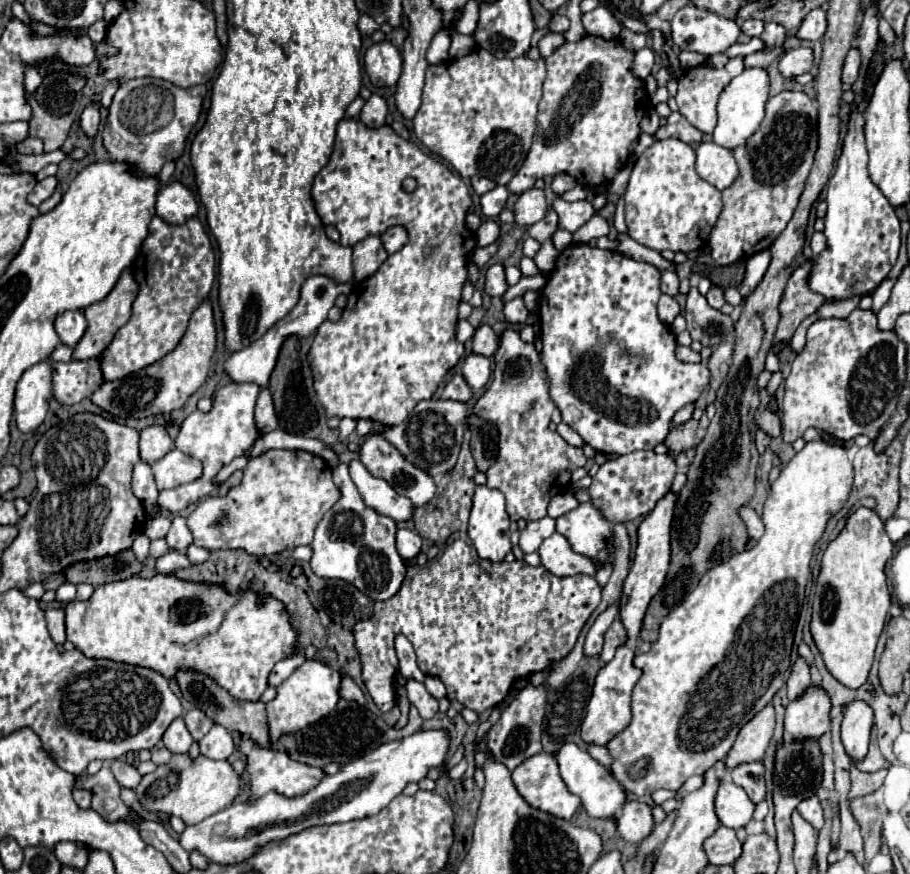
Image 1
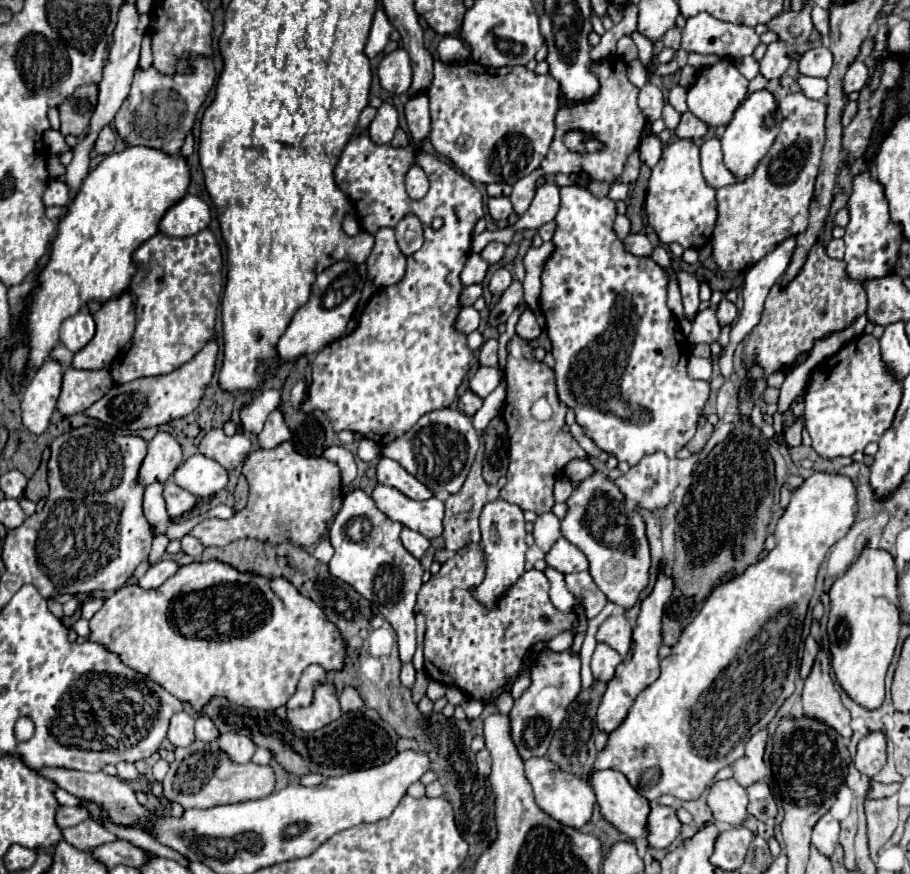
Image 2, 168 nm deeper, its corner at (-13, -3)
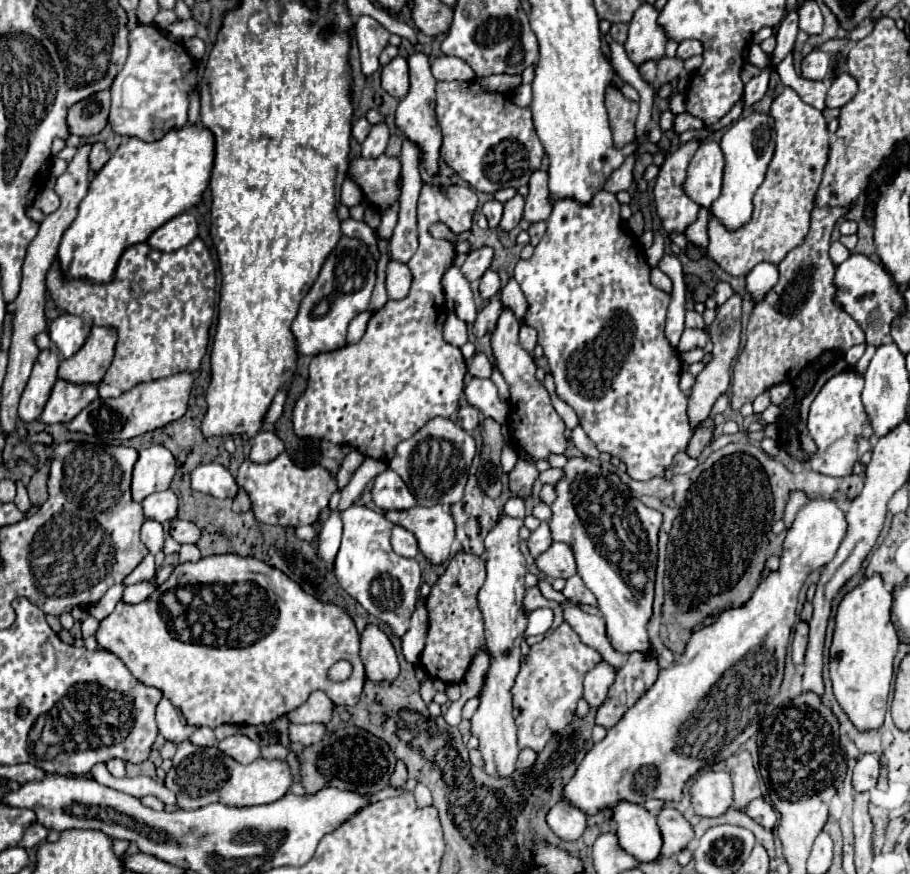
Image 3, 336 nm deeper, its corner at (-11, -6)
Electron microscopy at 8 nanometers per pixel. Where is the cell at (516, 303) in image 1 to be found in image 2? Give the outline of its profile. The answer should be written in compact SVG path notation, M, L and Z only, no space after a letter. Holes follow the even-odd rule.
M530 309L524 311L522 317L520 317L520 321L518 321L518 325L516 325L516 333L518 333L522 339L532 341L532 339L538 339L540 331L542 331L542 329L540 329L540 325L536 323L534 313L532 313Z

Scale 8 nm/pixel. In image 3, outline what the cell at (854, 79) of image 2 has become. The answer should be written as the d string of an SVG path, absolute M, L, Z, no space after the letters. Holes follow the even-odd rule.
M846 70L840 72L828 90L826 106L828 108L842 108L846 102L852 100L856 90L858 90L858 80L854 76L850 76Z

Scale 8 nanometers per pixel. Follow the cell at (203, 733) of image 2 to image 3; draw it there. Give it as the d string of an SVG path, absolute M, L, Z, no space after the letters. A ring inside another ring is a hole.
M196 728L196 732L190 736L190 742L196 746L214 746L214 732L210 728Z

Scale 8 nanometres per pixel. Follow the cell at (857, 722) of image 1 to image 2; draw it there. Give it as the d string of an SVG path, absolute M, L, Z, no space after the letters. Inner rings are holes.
M872 731L858 743L854 765L860 773L874 777L886 763L886 737L880 731Z

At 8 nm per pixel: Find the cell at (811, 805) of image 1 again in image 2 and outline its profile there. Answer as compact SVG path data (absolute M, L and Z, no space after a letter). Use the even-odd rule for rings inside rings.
M826 813L814 827L812 833L812 845L826 857L830 857L834 853L834 845L838 843L838 831L840 831L840 823Z

